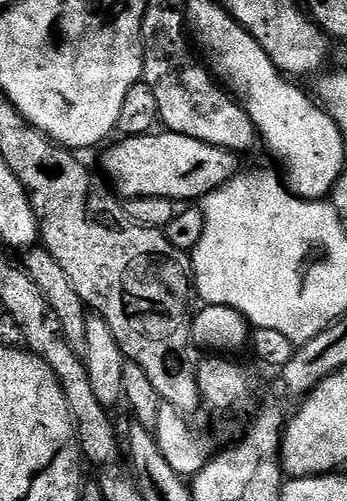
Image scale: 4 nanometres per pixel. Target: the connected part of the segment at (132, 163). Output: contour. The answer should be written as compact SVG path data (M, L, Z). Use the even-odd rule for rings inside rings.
M152 132L123 136L118 140L120 142L116 146L106 147L108 150L103 154L103 170L107 173L106 181L110 189L123 200L128 198L202 200L217 188L224 186L241 170L239 166L241 158L238 153L210 146L185 135Z

